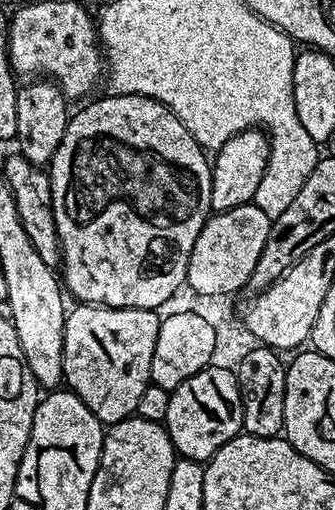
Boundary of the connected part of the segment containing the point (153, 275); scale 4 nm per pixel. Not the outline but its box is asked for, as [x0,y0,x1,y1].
[47,94,212,309]

